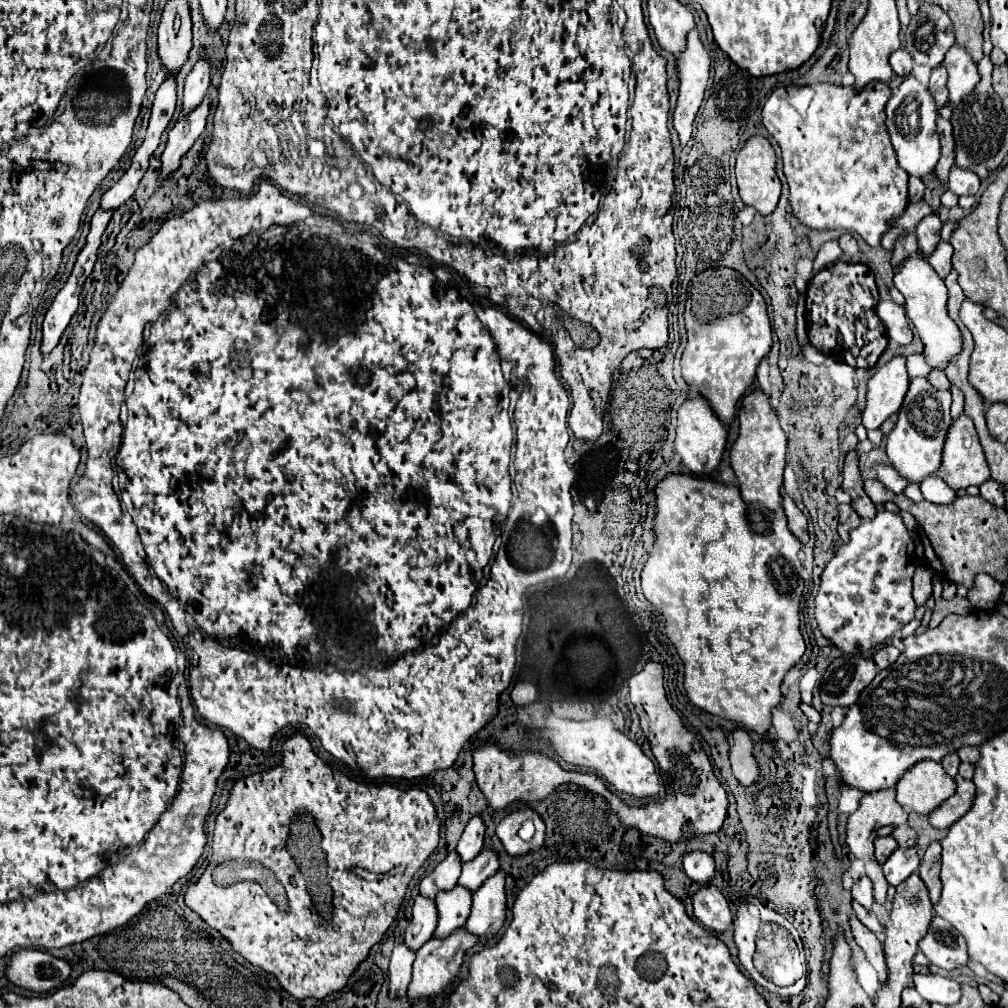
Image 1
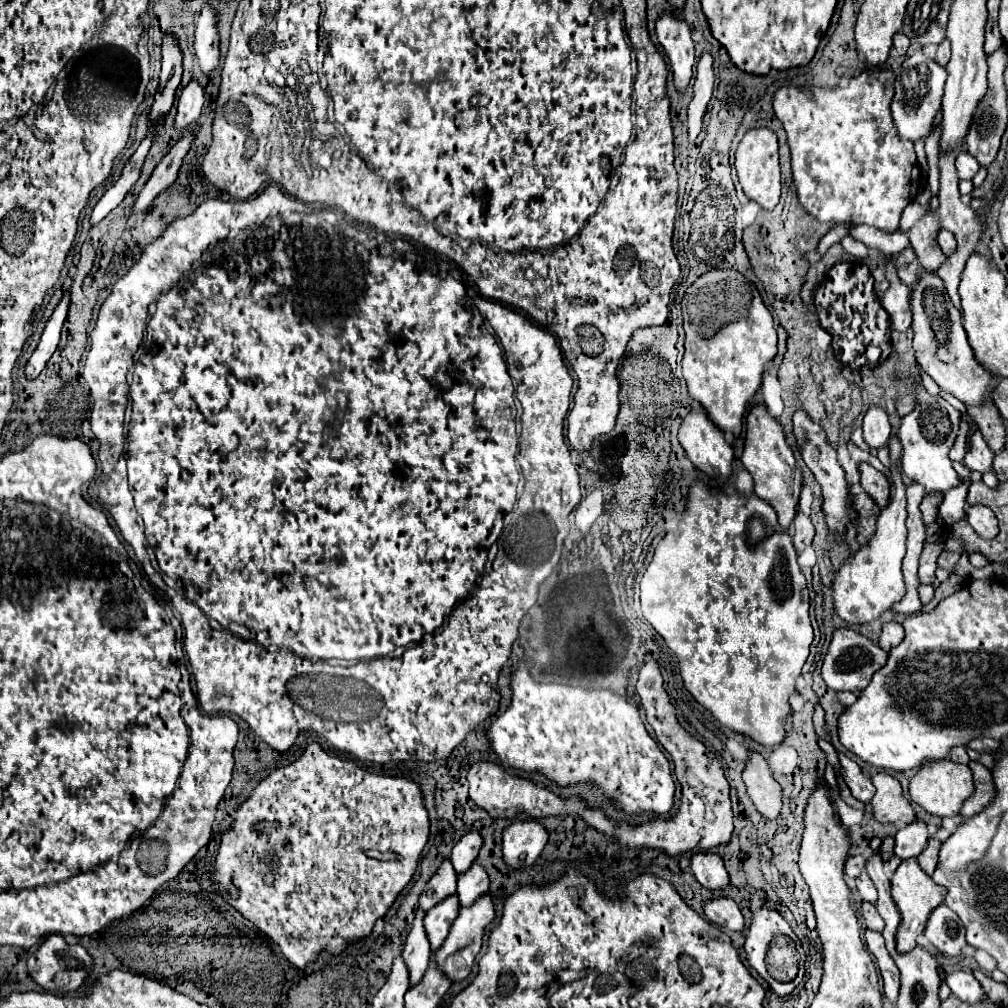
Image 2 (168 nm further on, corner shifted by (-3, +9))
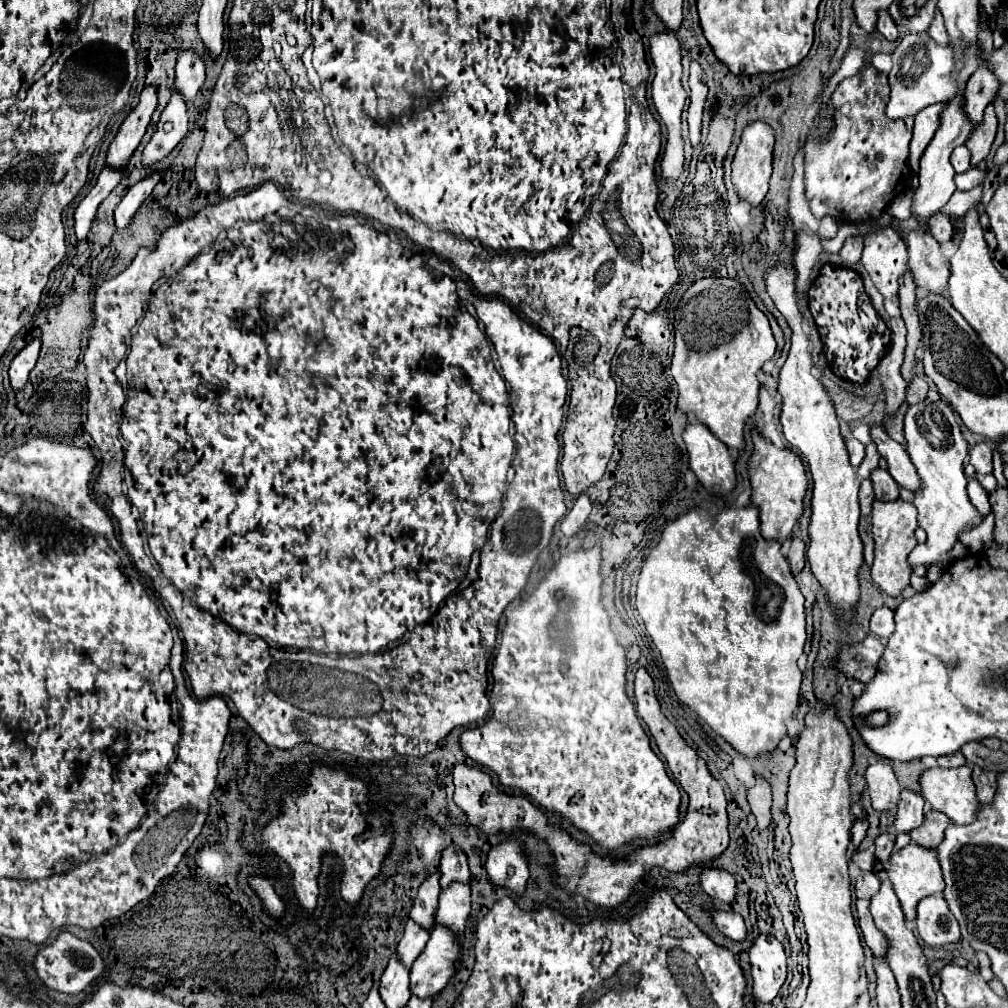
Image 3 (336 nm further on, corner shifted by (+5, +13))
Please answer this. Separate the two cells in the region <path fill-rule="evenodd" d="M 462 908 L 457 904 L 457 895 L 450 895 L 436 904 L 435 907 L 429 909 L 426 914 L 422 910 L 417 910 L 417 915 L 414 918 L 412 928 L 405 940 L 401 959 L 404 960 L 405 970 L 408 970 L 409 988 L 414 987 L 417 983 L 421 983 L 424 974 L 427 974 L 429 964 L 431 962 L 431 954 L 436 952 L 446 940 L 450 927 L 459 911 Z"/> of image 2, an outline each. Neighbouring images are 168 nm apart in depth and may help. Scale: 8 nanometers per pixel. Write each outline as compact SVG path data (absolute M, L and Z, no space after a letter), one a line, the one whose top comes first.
M450 895L429 909L423 917L425 935L431 952L436 952L446 940L450 927L462 908L457 904L457 895Z
M417 910L412 928L405 940L401 959L404 960L405 970L408 970L409 988L421 983L424 974L427 974L431 962L431 947L425 935L423 924L424 913Z

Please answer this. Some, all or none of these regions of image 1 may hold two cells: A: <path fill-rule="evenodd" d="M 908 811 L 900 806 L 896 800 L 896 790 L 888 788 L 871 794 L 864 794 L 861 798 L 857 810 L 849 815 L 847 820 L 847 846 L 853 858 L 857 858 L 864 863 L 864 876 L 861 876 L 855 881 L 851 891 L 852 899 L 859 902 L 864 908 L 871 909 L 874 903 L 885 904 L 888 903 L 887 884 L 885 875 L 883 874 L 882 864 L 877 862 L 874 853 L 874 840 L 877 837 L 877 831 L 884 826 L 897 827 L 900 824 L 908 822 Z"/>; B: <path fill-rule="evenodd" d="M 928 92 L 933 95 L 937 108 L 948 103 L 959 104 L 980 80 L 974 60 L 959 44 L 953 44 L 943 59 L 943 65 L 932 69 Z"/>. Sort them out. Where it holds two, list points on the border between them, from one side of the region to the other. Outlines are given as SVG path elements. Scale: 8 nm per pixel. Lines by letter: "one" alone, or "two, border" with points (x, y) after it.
A: two, border (865, 875), (872, 882), (873, 899), (875, 902)
B: two, border (942, 66), (947, 73), (945, 84), (948, 102)

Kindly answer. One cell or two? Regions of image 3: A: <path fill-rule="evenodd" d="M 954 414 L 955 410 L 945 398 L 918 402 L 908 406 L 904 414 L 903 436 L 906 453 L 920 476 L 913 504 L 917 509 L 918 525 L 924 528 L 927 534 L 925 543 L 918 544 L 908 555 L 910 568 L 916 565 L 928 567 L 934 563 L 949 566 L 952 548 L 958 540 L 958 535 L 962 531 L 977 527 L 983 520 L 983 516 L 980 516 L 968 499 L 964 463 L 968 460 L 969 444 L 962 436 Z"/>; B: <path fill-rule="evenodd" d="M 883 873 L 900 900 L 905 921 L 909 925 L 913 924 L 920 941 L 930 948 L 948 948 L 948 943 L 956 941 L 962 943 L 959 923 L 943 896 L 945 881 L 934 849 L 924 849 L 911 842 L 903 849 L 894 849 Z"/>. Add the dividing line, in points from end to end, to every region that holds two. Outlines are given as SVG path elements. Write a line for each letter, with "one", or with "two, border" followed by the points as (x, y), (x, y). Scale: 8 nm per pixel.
A: one
B: two, border (942, 894), (937, 892), (924, 896), (917, 903), (913, 924)

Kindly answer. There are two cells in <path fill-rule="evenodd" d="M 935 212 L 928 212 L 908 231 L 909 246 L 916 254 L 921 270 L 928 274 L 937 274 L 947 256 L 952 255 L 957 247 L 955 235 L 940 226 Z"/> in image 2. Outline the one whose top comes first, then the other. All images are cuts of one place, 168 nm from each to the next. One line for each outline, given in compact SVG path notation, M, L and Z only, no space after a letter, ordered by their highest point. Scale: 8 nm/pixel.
M928 212L925 217L918 220L908 231L909 246L912 247L913 254L916 254L917 262L921 270L927 271L928 274L937 274L943 263L947 261L944 250L939 247L937 235L941 229L939 218L934 215L935 212Z
M940 229L937 235L937 242L939 247L944 250L946 256L952 255L957 247L955 235L948 231L948 229Z

